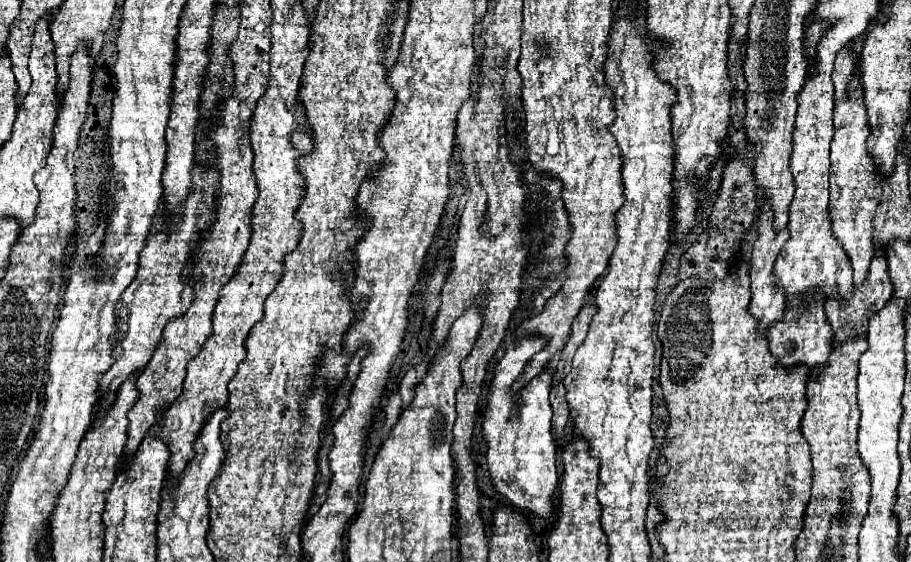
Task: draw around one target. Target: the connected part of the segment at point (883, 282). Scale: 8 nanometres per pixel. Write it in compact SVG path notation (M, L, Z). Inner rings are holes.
M877 244L877 250L875 250L875 256L871 260L871 266L869 266L869 274L867 278L863 280L863 286L857 286L853 288L851 292L851 298L827 298L825 300L825 314L827 314L827 320L831 322L833 326L833 334L839 342L843 340L849 340L849 338L855 338L859 334L865 334L867 332L867 322L873 314L877 314L885 304L887 300L893 296L893 284L889 280L889 274L887 274L887 262L885 262L885 250L881 244Z

